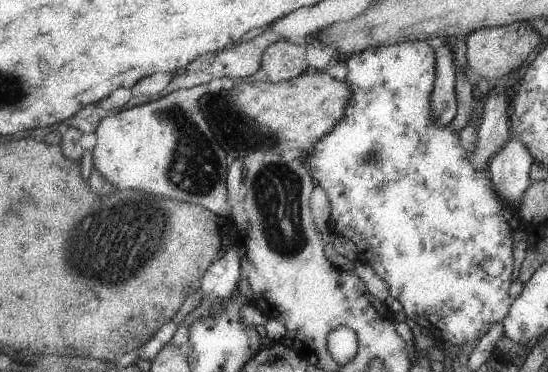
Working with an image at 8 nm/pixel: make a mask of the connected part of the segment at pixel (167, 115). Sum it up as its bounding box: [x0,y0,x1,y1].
[92,83,231,218]

